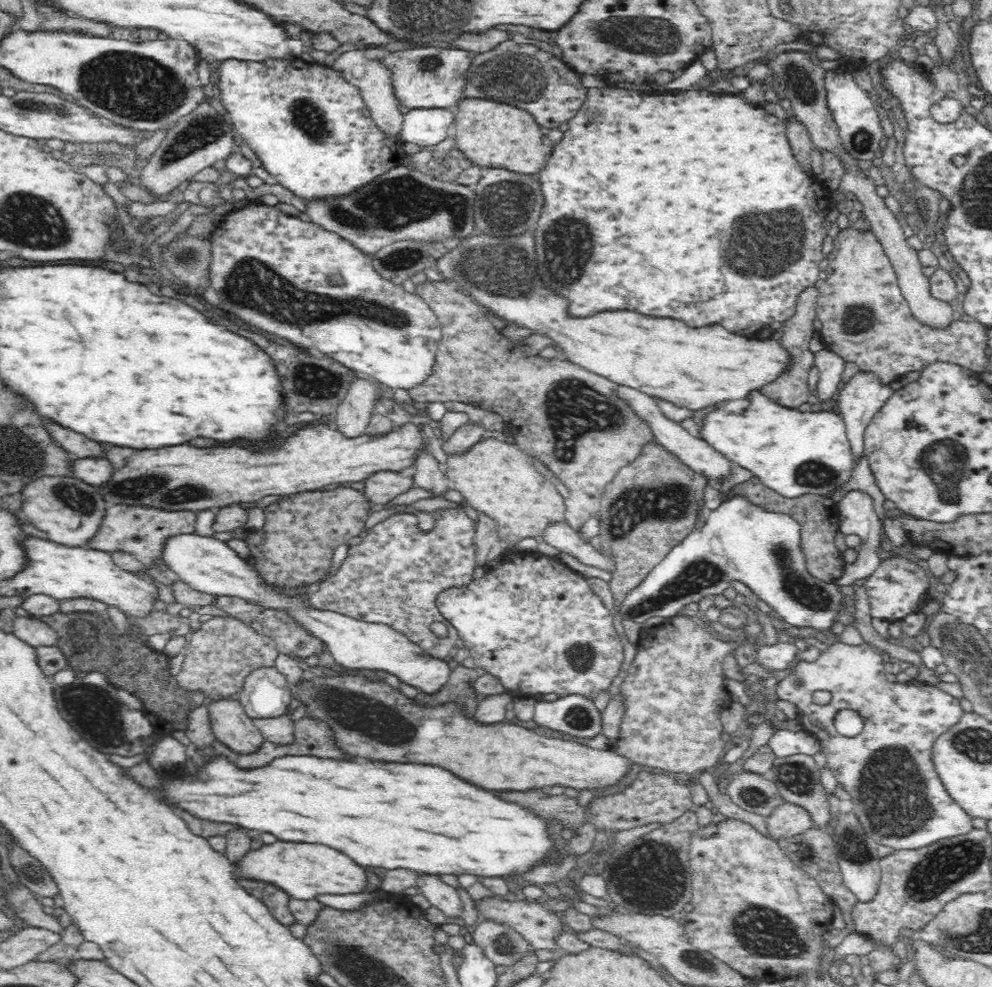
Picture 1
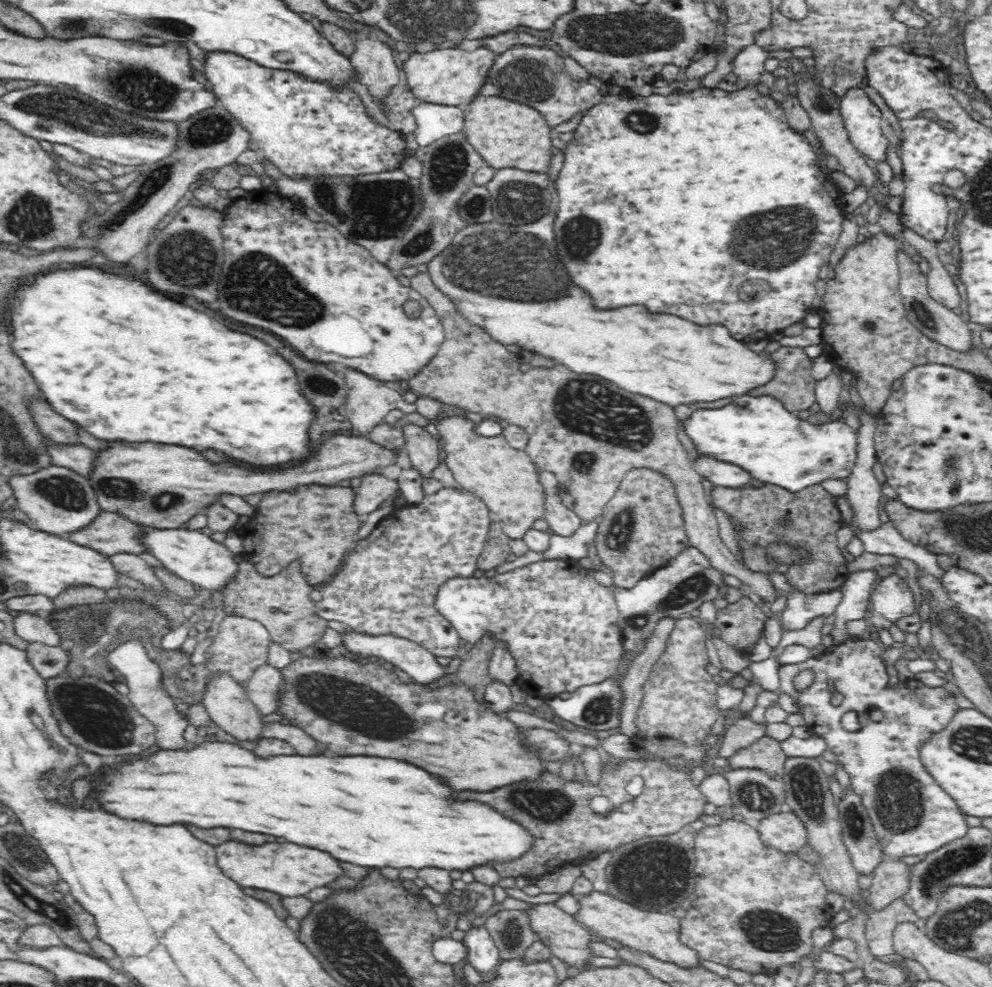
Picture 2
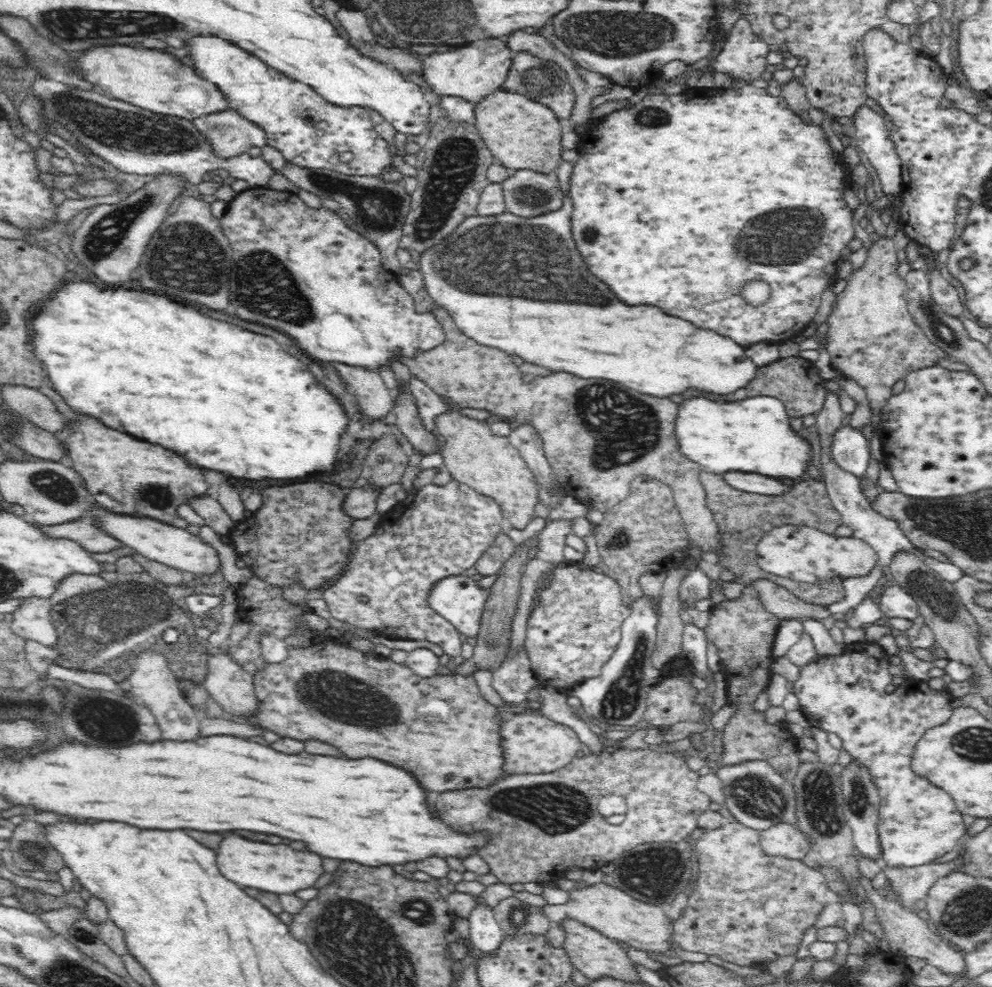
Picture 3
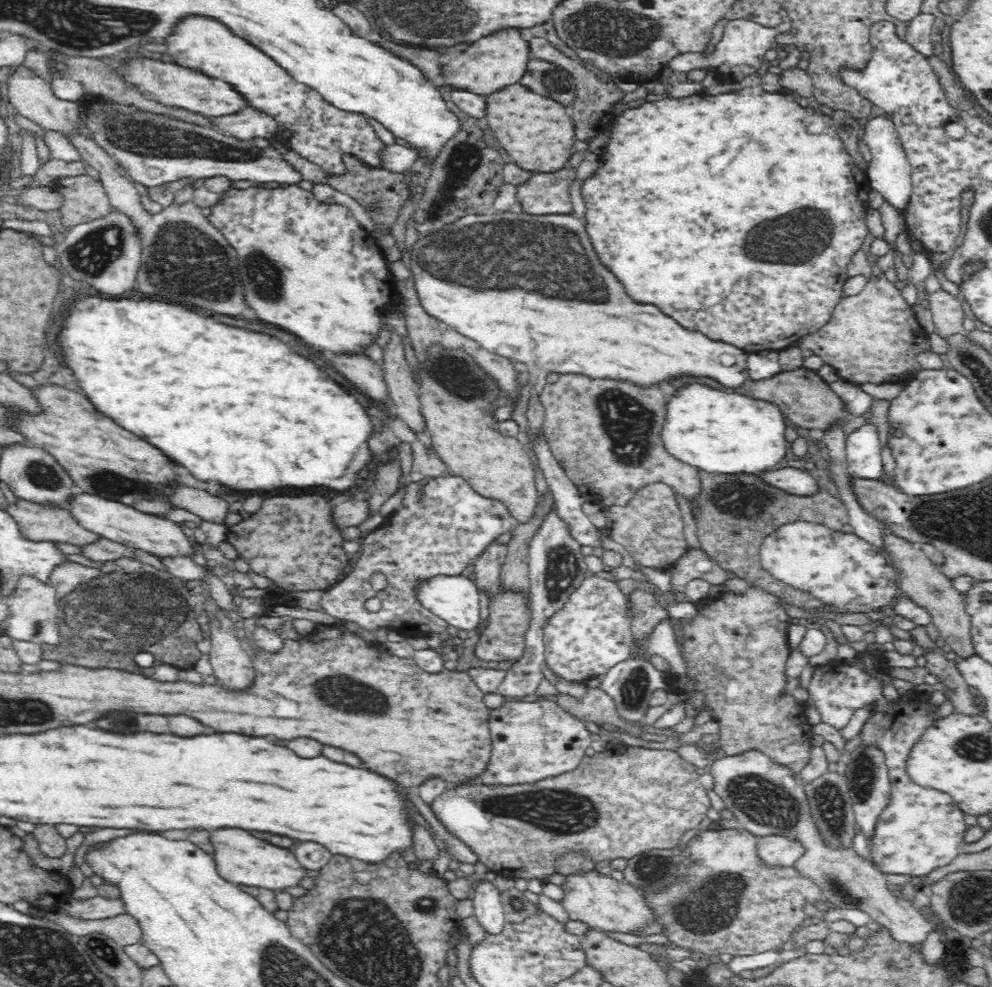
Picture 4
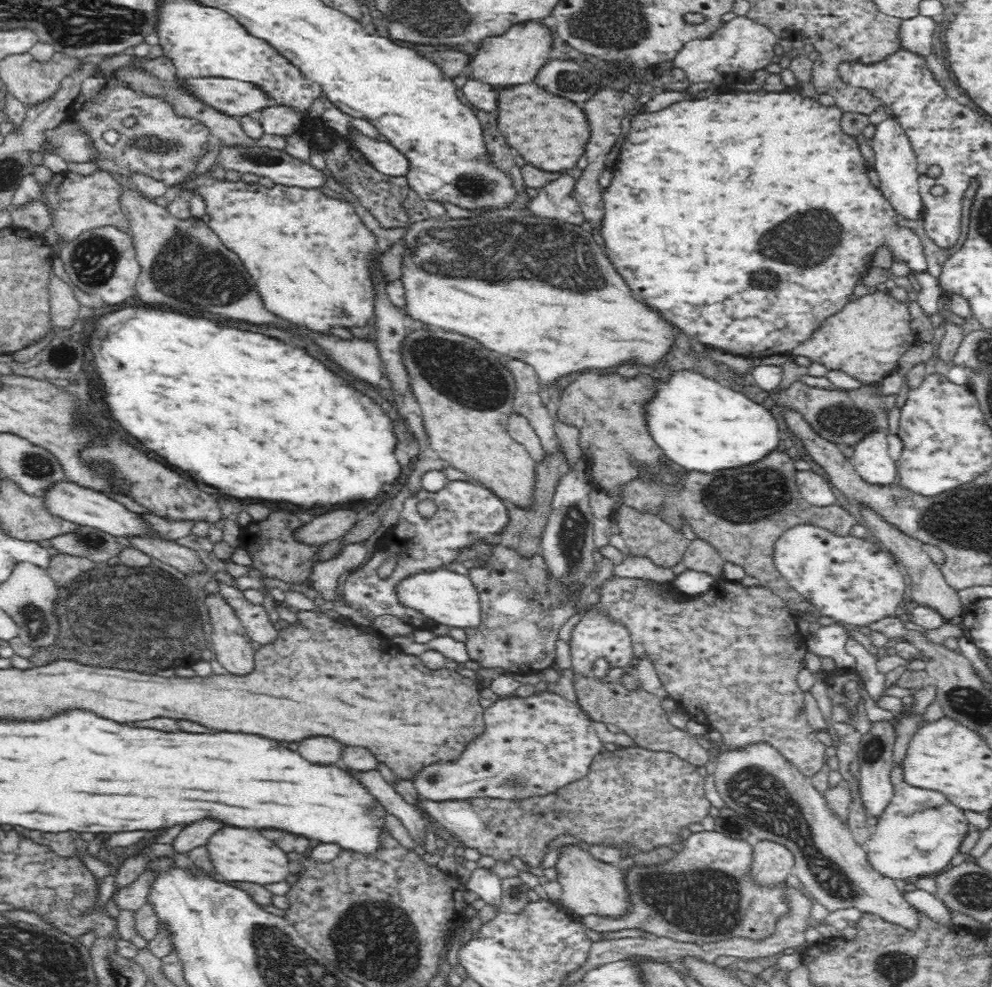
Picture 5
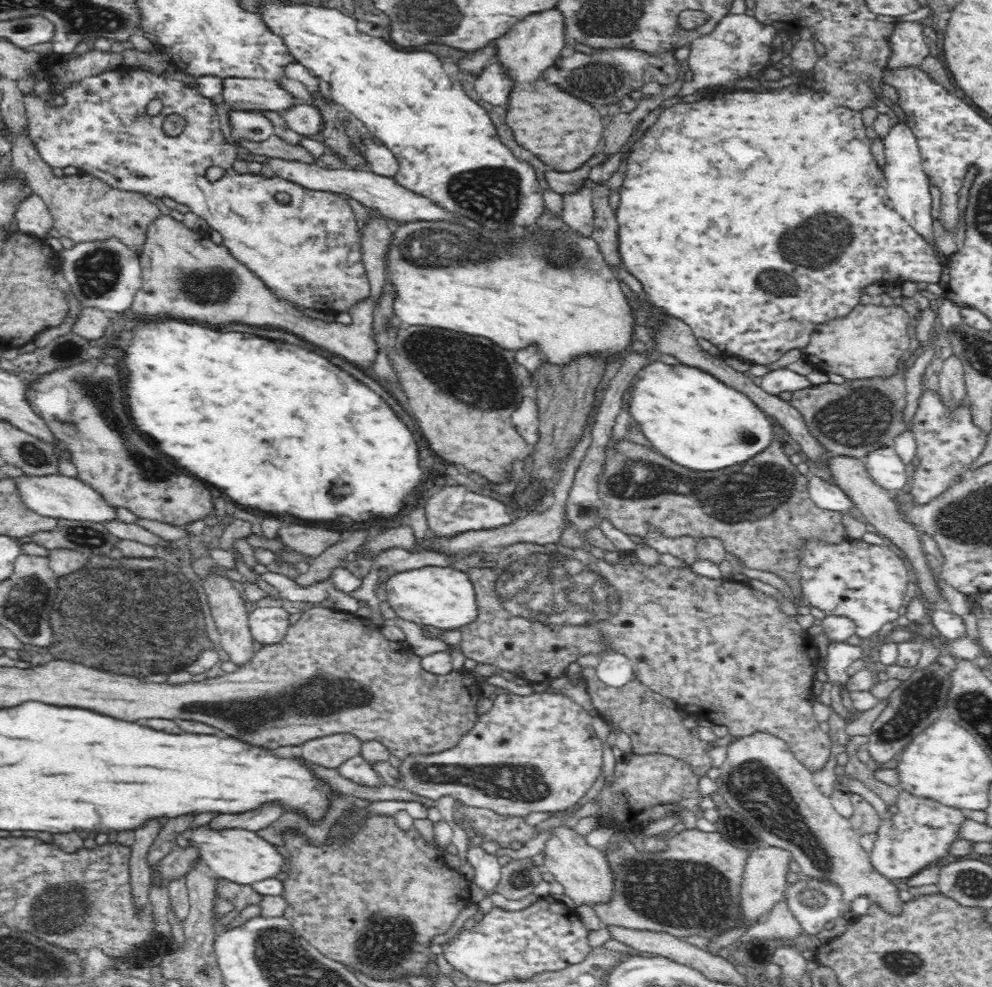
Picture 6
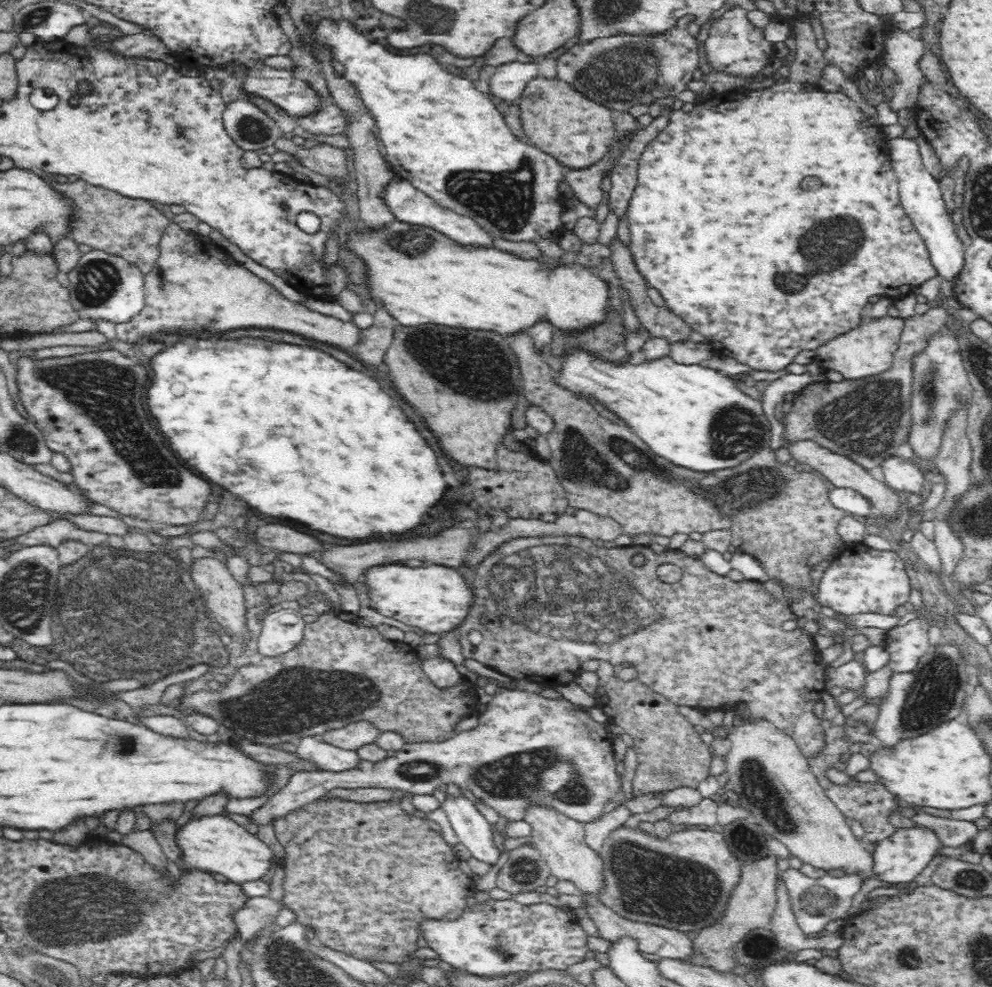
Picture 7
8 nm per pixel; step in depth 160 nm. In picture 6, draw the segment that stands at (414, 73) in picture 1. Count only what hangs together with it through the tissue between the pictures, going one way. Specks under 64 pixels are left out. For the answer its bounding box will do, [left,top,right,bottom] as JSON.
[493,10,566,82]

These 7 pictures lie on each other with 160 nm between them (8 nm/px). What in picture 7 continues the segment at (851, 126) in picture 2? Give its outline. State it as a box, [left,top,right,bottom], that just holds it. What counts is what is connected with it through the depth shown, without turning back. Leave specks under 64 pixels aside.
[885,136,964,282]

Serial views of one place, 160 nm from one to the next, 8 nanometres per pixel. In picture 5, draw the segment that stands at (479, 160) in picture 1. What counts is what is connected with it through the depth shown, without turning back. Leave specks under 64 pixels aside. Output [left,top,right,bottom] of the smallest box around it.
[498,84,588,172]

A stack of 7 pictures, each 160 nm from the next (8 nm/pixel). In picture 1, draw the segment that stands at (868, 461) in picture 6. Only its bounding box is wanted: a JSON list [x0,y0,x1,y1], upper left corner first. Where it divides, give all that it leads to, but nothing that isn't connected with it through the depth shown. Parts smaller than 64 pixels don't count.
[702,390,855,498]

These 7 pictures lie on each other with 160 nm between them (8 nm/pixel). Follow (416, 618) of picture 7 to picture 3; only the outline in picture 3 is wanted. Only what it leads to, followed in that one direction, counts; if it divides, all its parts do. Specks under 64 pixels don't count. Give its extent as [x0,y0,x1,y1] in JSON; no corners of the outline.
[428,575,490,638]

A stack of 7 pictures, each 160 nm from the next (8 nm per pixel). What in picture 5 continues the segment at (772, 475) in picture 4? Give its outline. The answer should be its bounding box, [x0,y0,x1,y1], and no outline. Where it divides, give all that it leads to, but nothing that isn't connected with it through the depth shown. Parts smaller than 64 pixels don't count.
[795,470,836,506]

